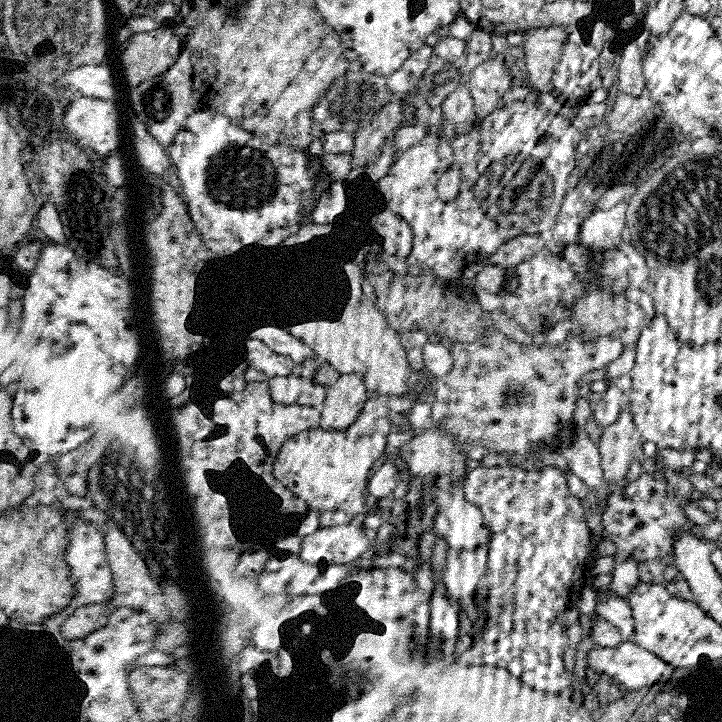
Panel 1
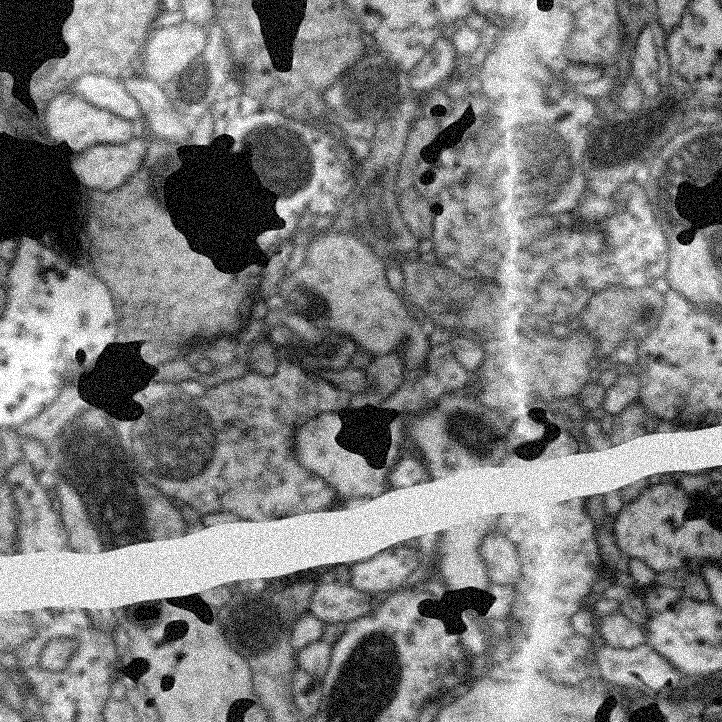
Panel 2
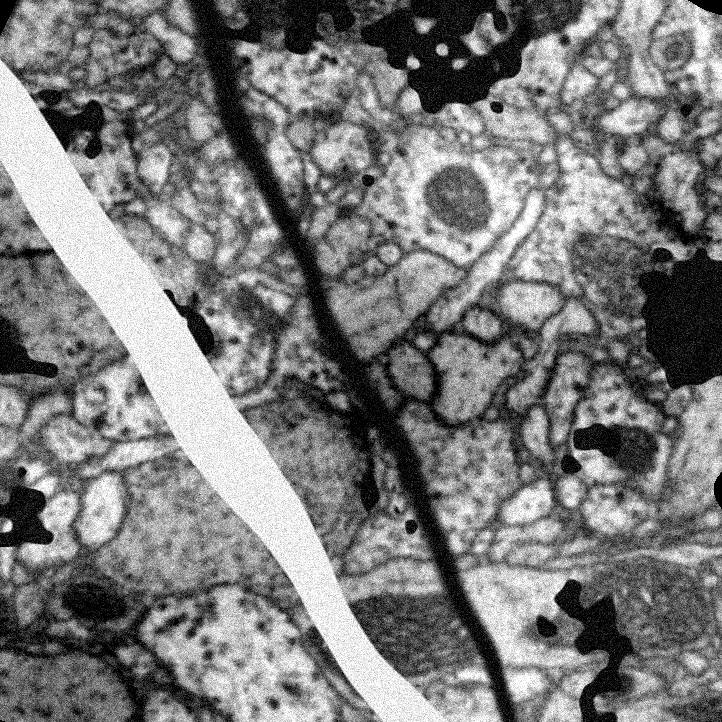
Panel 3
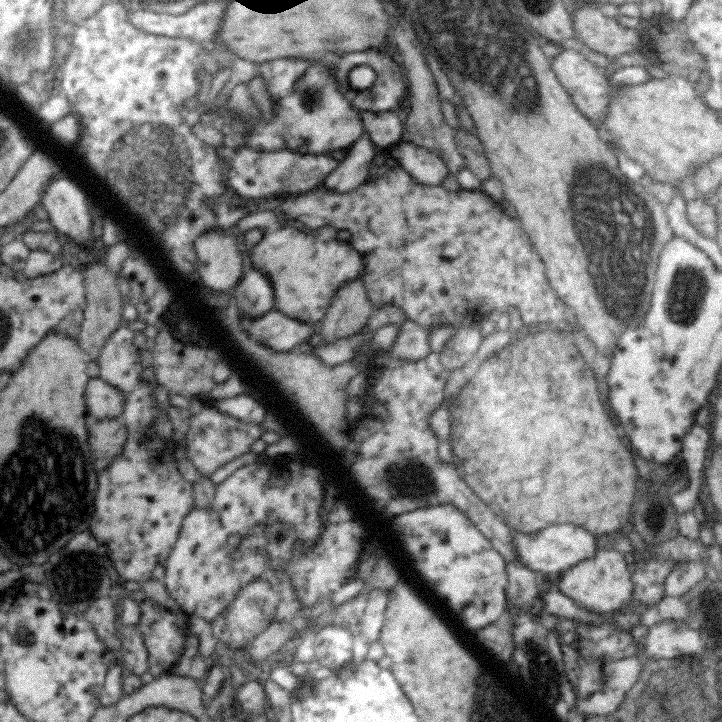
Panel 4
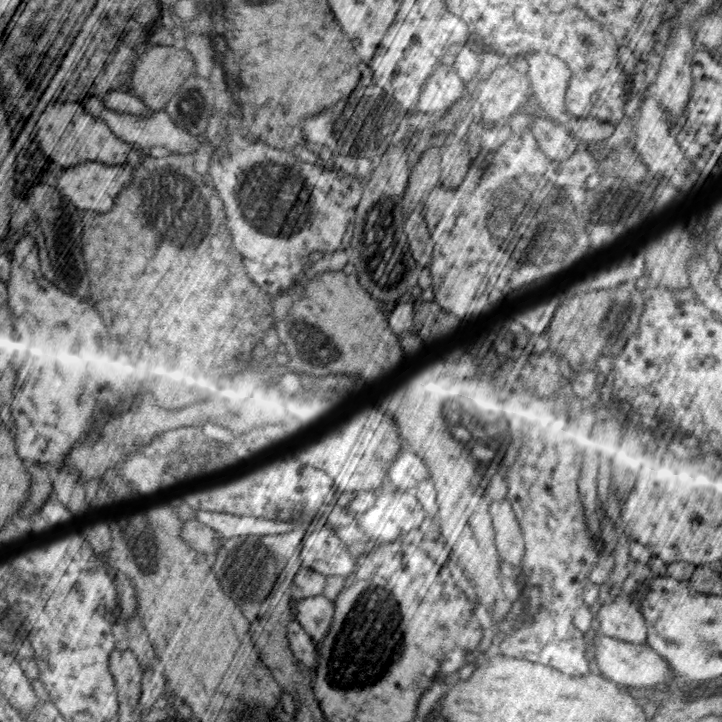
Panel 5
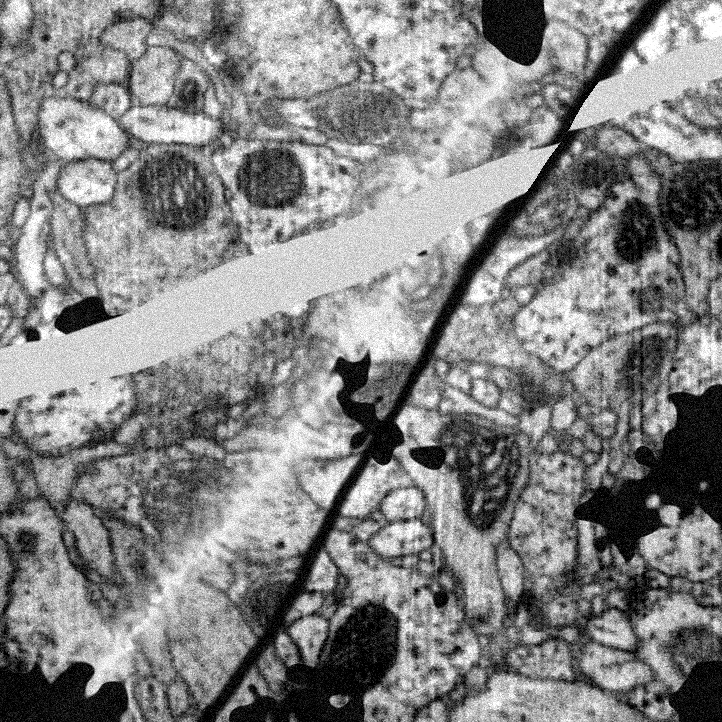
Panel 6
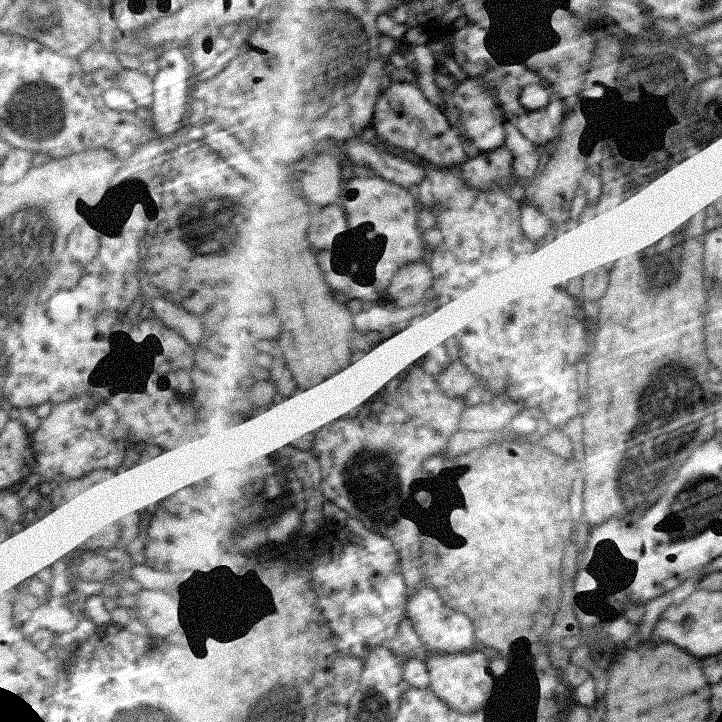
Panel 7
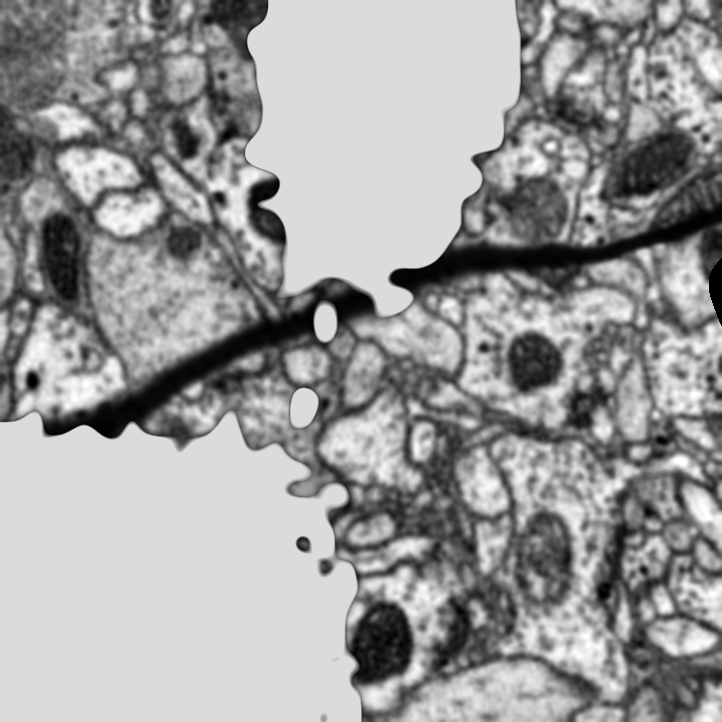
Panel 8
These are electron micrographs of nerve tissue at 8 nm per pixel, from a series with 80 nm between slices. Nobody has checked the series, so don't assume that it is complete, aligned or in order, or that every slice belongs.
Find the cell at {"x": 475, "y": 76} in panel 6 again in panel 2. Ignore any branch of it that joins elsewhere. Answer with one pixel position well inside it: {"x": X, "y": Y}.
{"x": 441, "y": 60}

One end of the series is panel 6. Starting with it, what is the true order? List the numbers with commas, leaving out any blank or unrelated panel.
6, 5, 2, 1, 8, 3, 4, 7

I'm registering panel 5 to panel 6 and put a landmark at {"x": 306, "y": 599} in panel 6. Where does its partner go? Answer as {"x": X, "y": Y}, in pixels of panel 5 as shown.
{"x": 312, "y": 586}

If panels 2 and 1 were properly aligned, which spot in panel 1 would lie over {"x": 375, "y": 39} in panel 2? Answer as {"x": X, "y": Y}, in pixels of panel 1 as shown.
{"x": 355, "y": 54}

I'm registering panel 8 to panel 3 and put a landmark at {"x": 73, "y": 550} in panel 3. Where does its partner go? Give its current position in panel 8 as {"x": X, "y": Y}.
{"x": 97, "y": 204}

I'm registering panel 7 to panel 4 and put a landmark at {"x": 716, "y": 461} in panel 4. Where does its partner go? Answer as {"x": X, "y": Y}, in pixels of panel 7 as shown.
{"x": 624, "y": 663}

